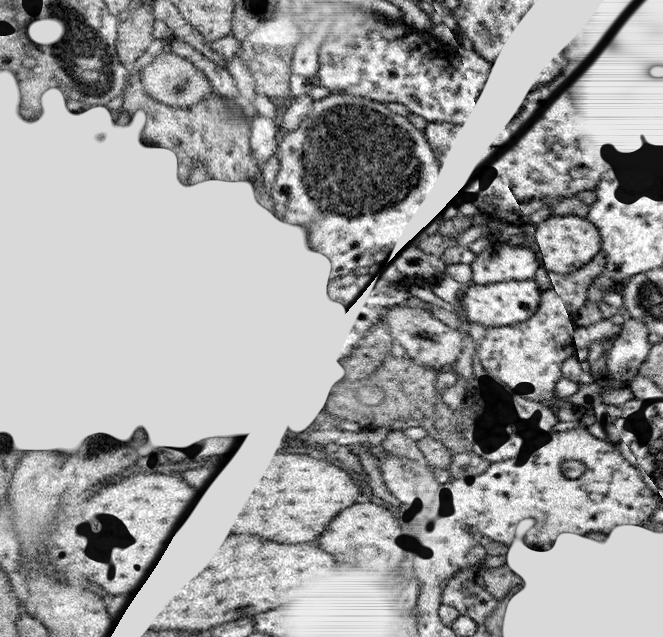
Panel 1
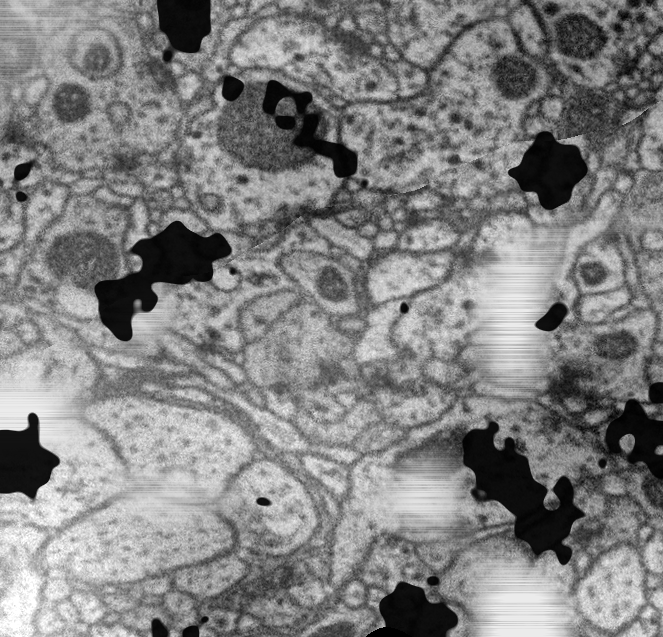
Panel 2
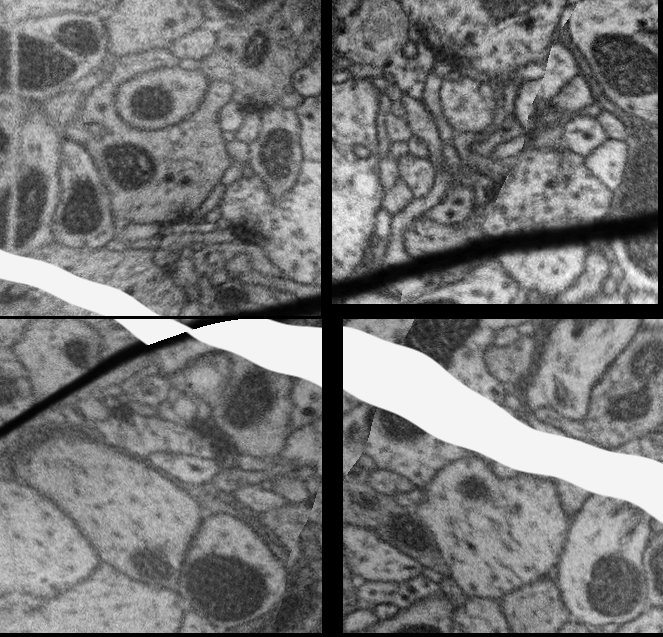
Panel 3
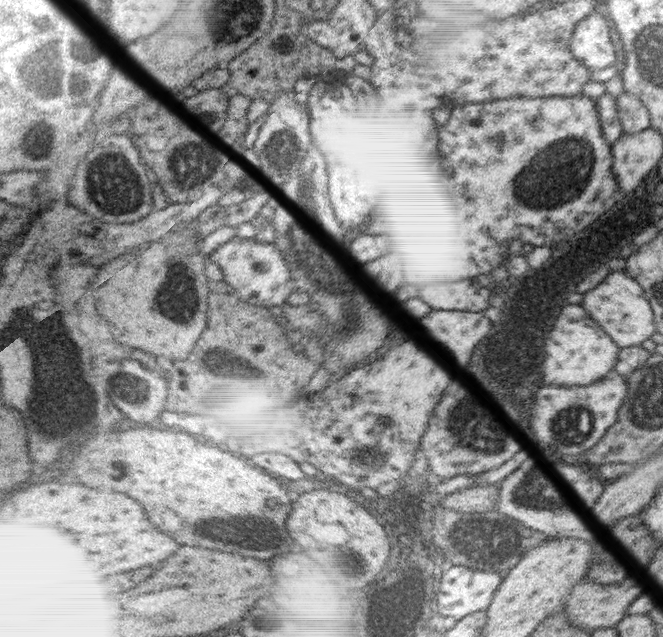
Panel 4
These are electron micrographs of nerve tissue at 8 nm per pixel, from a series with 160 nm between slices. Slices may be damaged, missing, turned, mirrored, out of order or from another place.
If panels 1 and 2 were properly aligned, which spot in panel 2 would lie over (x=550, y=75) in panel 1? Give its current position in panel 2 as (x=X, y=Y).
(x=439, y=44)

